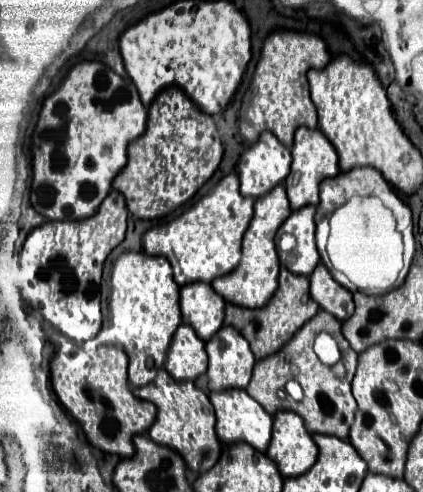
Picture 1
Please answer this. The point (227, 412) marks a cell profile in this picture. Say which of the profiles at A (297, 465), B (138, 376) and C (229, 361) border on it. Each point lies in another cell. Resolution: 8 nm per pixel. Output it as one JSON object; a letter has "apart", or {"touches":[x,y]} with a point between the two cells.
{"A":{"touches":[271,434]},"B":"apart","C":{"touches":[227,389]}}

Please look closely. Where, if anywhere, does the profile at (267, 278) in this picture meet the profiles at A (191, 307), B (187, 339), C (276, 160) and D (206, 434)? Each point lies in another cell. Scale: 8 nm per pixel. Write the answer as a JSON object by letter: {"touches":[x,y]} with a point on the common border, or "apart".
{"A":{"touches":[217,292]},"B":"apart","C":{"touches":[269,191]},"D":"apart"}

